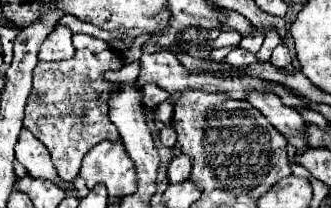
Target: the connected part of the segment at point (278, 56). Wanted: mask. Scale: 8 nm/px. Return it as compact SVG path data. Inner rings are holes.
M278 45L272 53L272 59L270 59L270 63L274 67L286 67L290 61L292 61L292 57L290 57L290 51L286 45Z

